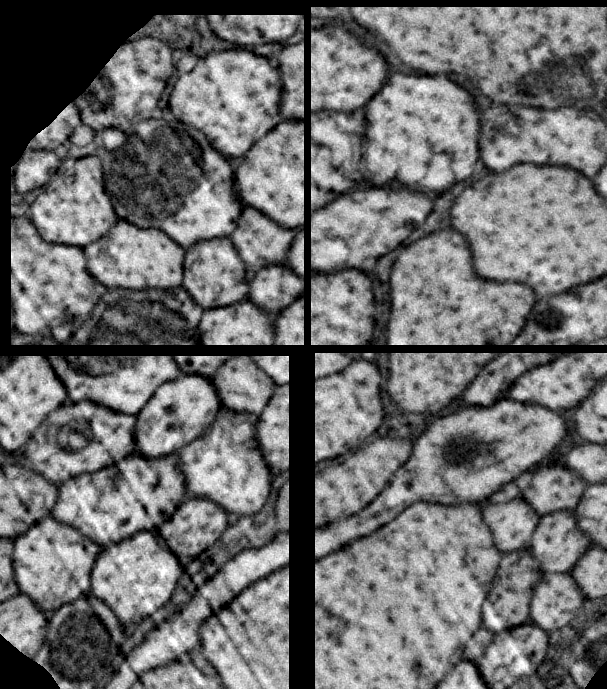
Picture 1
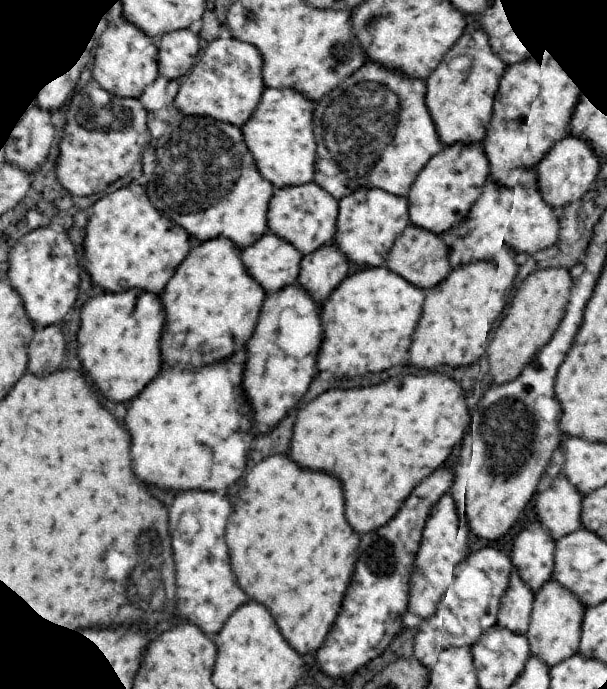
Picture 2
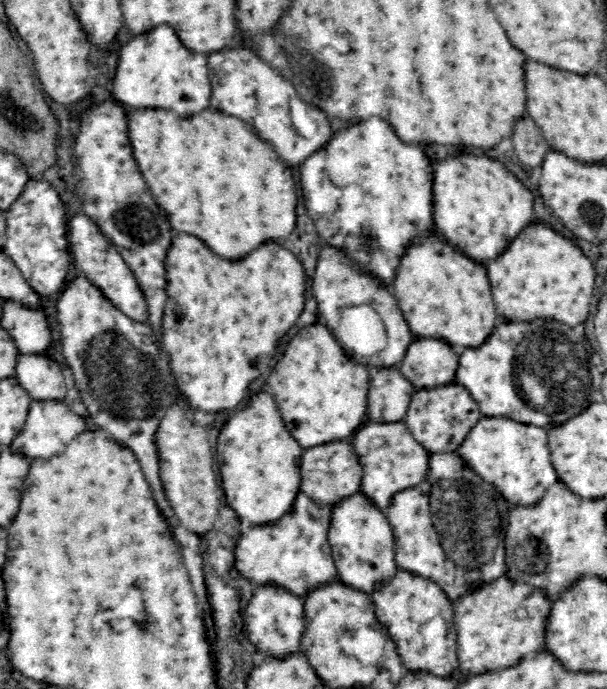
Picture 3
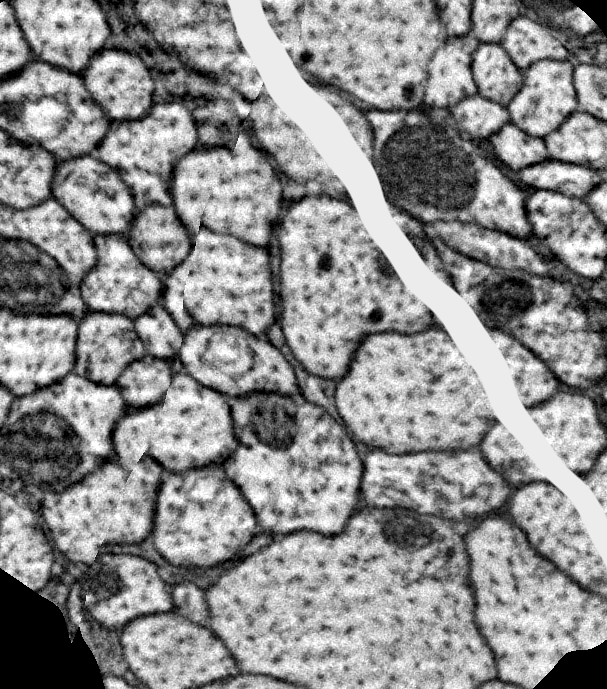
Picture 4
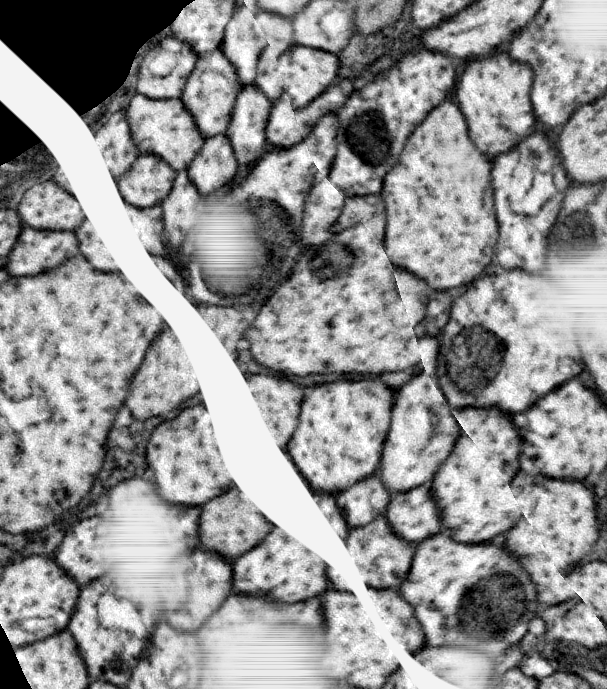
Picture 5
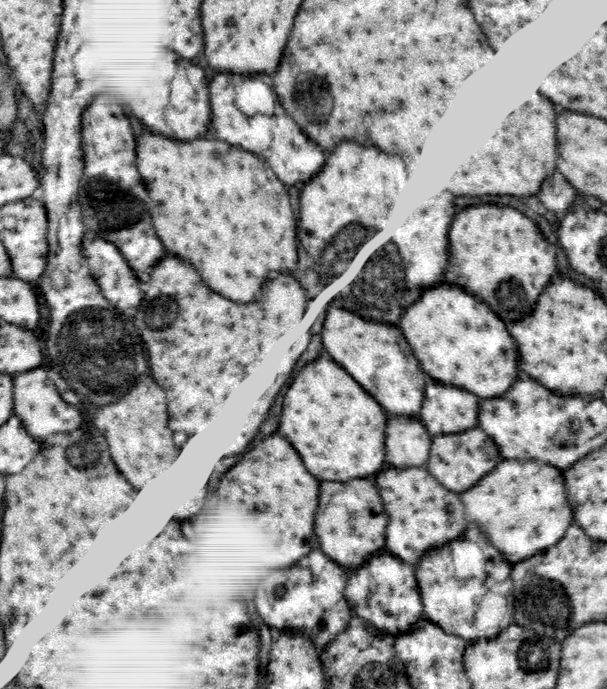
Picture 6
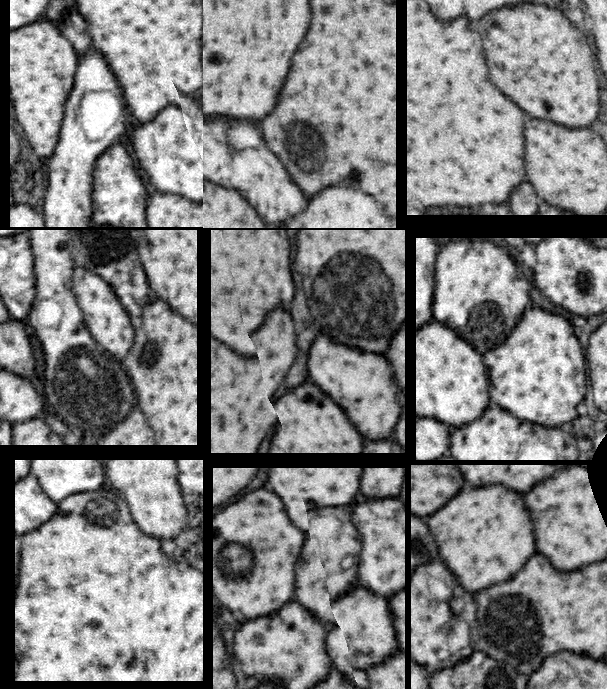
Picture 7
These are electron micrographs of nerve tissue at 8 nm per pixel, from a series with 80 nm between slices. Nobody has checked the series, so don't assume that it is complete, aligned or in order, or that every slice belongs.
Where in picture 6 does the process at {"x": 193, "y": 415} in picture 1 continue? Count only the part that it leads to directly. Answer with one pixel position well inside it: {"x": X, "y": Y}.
{"x": 384, "y": 594}

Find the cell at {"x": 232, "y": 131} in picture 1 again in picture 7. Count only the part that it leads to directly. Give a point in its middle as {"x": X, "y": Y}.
{"x": 540, "y": 375}

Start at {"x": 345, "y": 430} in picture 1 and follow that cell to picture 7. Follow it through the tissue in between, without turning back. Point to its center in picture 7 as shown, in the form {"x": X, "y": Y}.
{"x": 260, "y": 522}

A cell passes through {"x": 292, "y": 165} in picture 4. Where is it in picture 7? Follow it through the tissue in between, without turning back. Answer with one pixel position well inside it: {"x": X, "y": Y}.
{"x": 144, "y": 471}

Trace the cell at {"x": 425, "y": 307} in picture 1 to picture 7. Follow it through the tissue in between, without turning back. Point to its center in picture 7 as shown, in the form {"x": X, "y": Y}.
{"x": 216, "y": 408}

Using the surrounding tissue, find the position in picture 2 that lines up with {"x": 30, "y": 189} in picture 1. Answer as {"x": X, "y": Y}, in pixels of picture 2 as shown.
{"x": 198, "y": 42}

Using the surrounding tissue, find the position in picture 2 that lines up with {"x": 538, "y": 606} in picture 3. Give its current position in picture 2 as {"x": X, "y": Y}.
{"x": 374, "y": 9}

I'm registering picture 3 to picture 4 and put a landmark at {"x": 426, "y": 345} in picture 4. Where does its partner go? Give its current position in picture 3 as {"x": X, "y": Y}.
{"x": 191, "y": 227}

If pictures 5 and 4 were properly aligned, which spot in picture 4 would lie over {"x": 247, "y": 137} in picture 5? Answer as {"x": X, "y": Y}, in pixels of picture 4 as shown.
{"x": 540, "y": 173}

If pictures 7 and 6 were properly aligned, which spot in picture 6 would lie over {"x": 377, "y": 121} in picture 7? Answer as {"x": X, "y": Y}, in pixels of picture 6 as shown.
{"x": 379, "y": 74}

